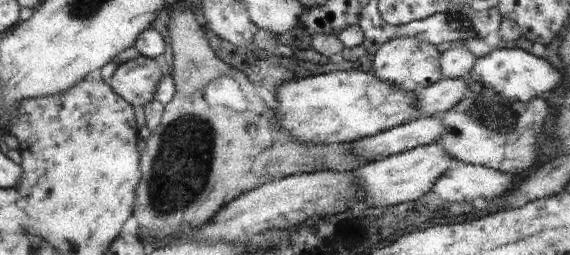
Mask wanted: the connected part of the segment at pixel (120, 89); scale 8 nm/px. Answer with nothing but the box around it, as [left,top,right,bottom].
[109,55,162,106]

